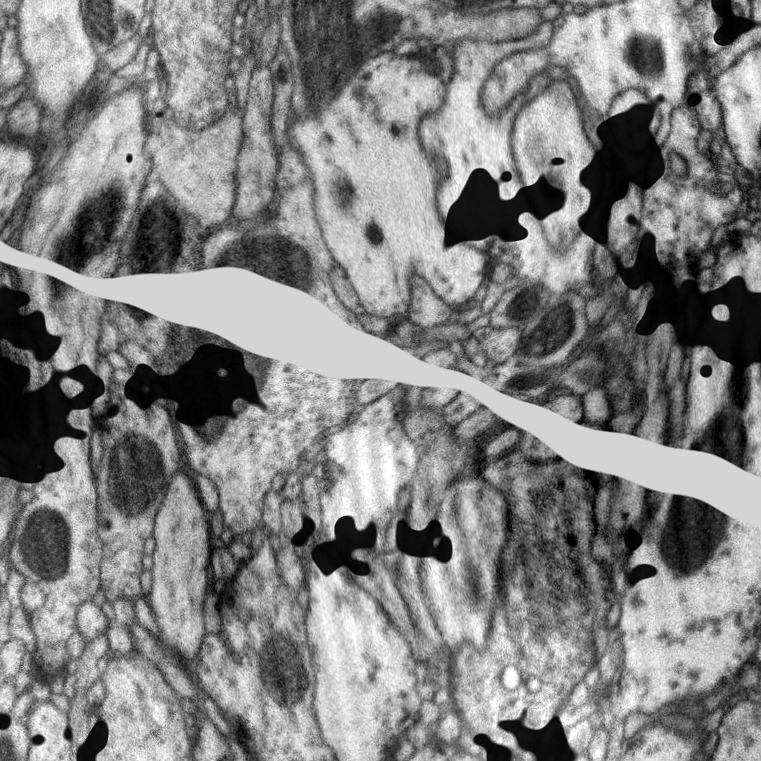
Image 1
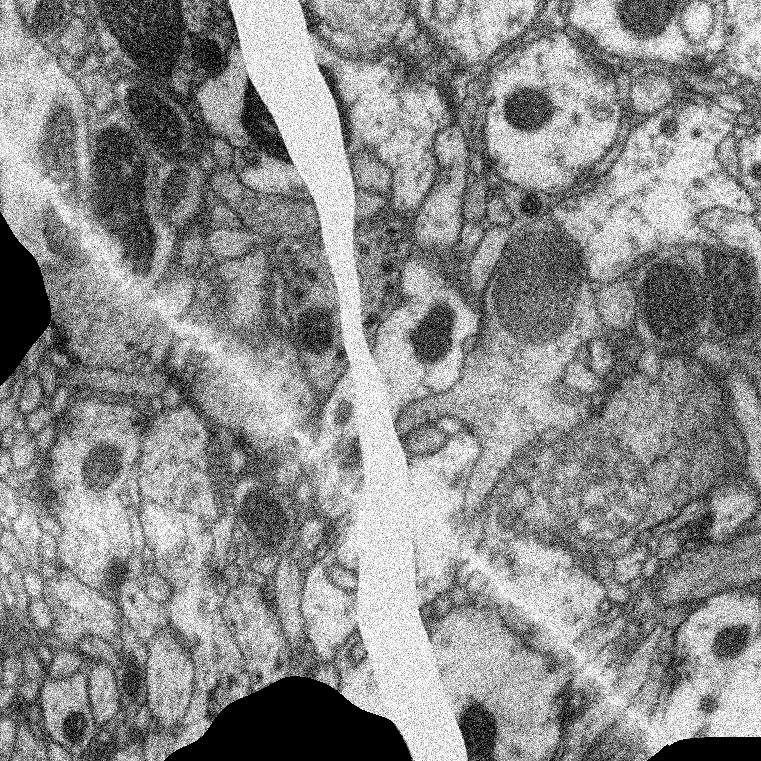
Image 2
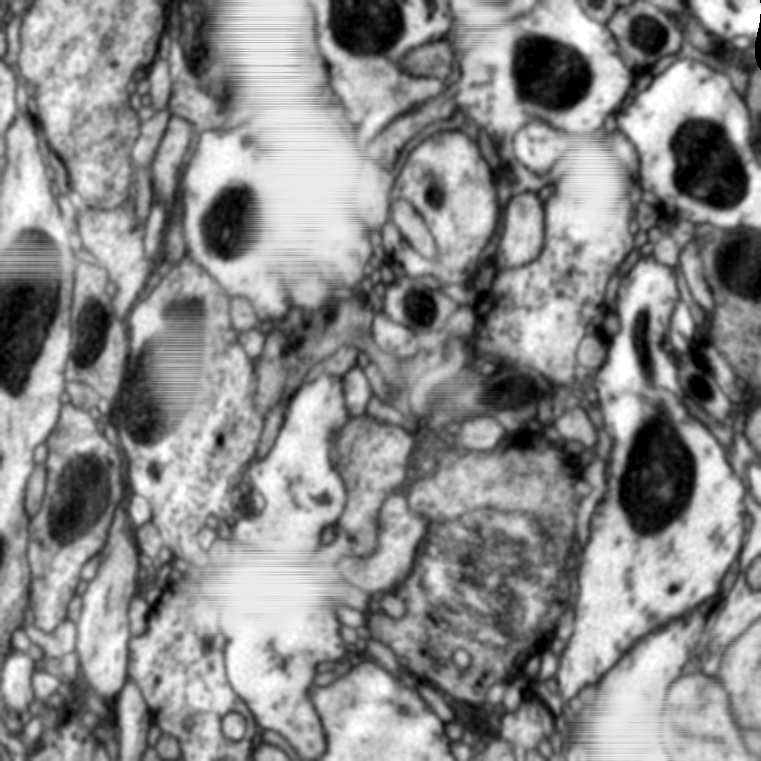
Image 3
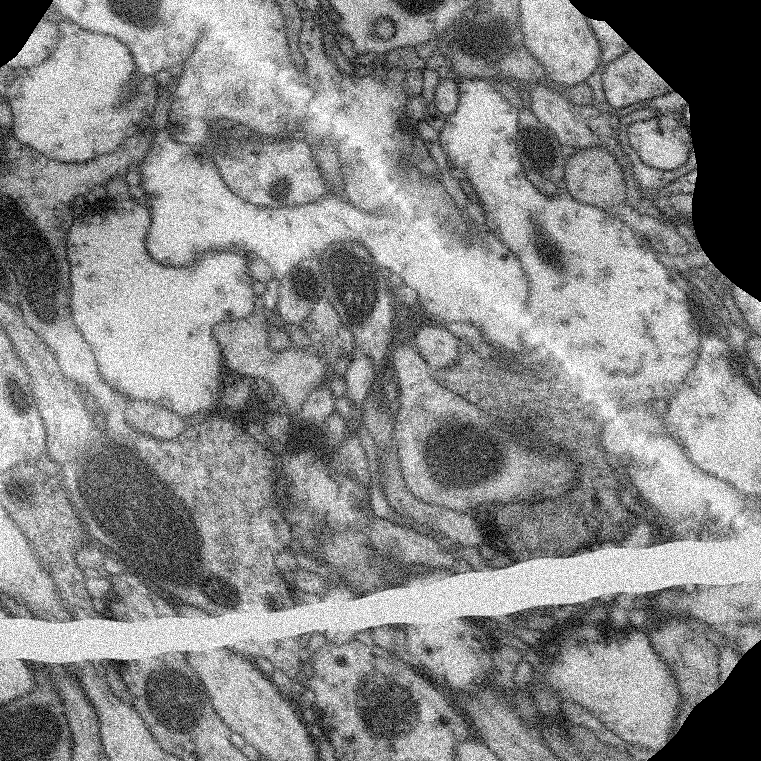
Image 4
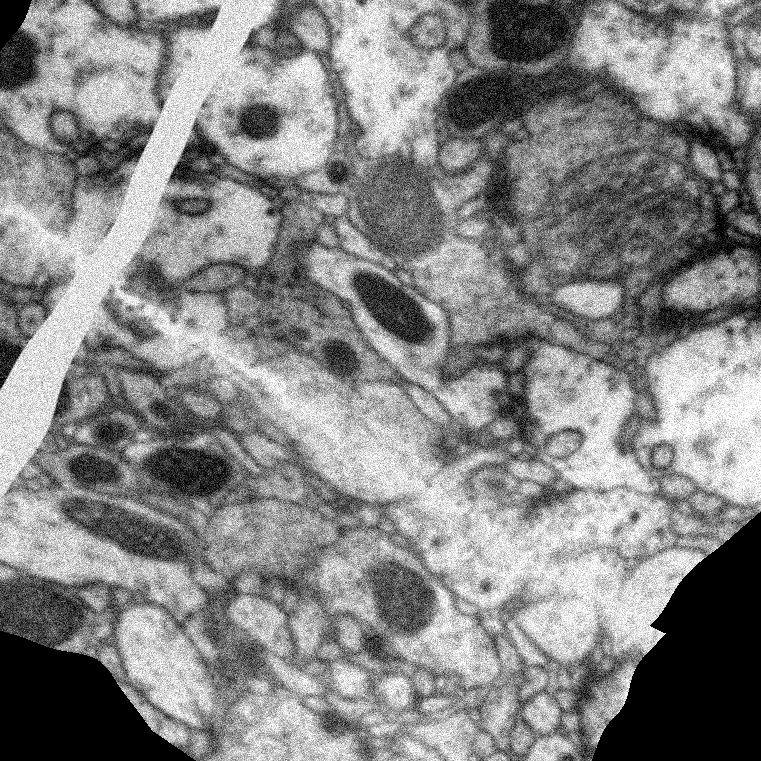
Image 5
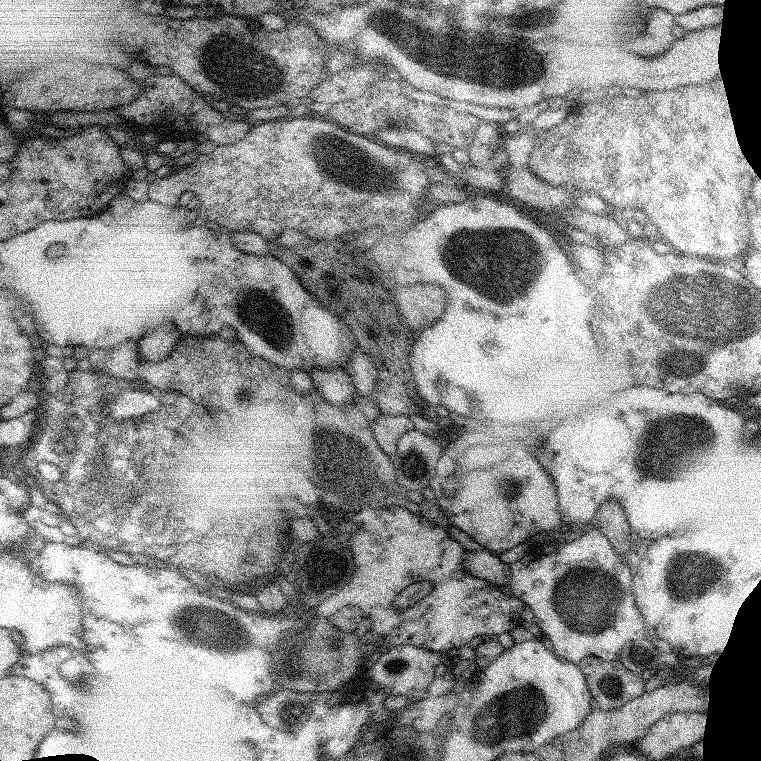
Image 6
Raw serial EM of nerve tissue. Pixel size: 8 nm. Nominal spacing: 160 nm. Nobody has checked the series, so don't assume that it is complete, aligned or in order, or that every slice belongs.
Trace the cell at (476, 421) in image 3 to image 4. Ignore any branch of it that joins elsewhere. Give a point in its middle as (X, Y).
(436, 345)

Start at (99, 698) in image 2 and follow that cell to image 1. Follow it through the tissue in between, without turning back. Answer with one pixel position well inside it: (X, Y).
(91, 622)

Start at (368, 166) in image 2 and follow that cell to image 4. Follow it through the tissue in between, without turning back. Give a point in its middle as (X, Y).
(294, 375)

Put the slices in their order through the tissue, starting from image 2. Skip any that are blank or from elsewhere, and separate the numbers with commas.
2, 5, 6, 3, 1, 4

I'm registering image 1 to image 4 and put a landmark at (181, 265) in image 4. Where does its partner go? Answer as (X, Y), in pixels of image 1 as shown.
(437, 194)

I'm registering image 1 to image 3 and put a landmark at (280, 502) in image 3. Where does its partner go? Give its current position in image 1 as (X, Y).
(353, 474)

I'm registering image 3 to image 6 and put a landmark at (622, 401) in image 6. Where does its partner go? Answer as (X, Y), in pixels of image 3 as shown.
(325, 71)

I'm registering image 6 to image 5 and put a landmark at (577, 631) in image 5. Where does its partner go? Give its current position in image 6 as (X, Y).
(21, 85)

